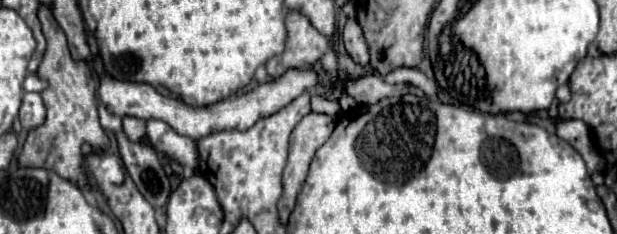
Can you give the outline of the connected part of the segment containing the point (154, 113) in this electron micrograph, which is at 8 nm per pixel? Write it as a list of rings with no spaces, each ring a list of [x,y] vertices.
[[[88,33],[88,45],[94,53],[94,65],[96,65],[96,71],[100,75],[100,101],[106,105],[110,115],[116,115],[116,117],[128,115],[128,117],[138,117],[138,119],[144,119],[144,121],[160,119],[160,121],[168,123],[178,135],[192,137],[192,139],[202,139],[202,137],[206,137],[210,133],[216,133],[216,131],[246,131],[256,121],[260,121],[264,117],[270,117],[270,115],[278,113],[280,109],[284,109],[286,105],[290,105],[296,97],[302,95],[302,91],[310,91],[320,83],[314,69],[288,69],[282,77],[272,79],[270,83],[262,83],[256,89],[252,89],[248,93],[242,93],[238,97],[234,95],[234,97],[228,97],[228,99],[218,101],[214,105],[208,105],[208,107],[188,107],[180,99],[162,97],[152,85],[126,83],[126,81],[116,81],[116,79],[106,77],[104,71],[102,71],[102,63],[98,59],[96,41],[90,33]]]

